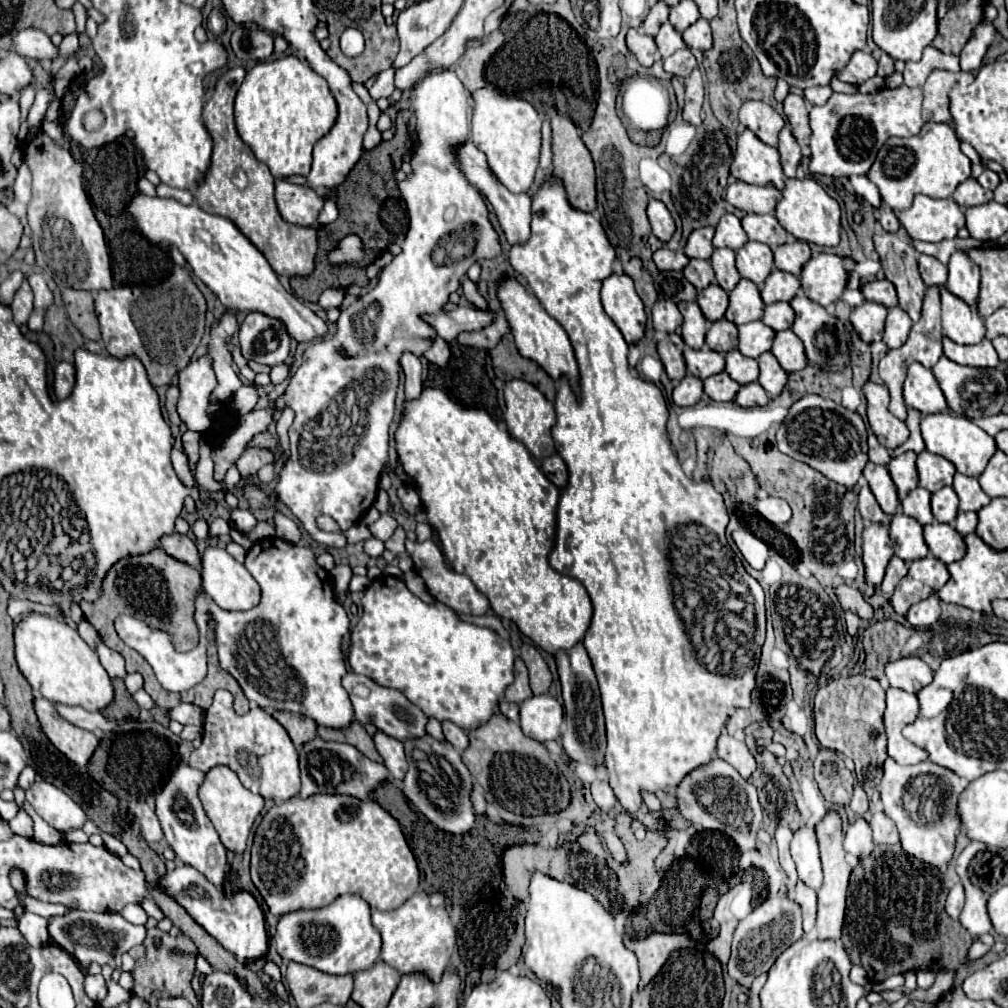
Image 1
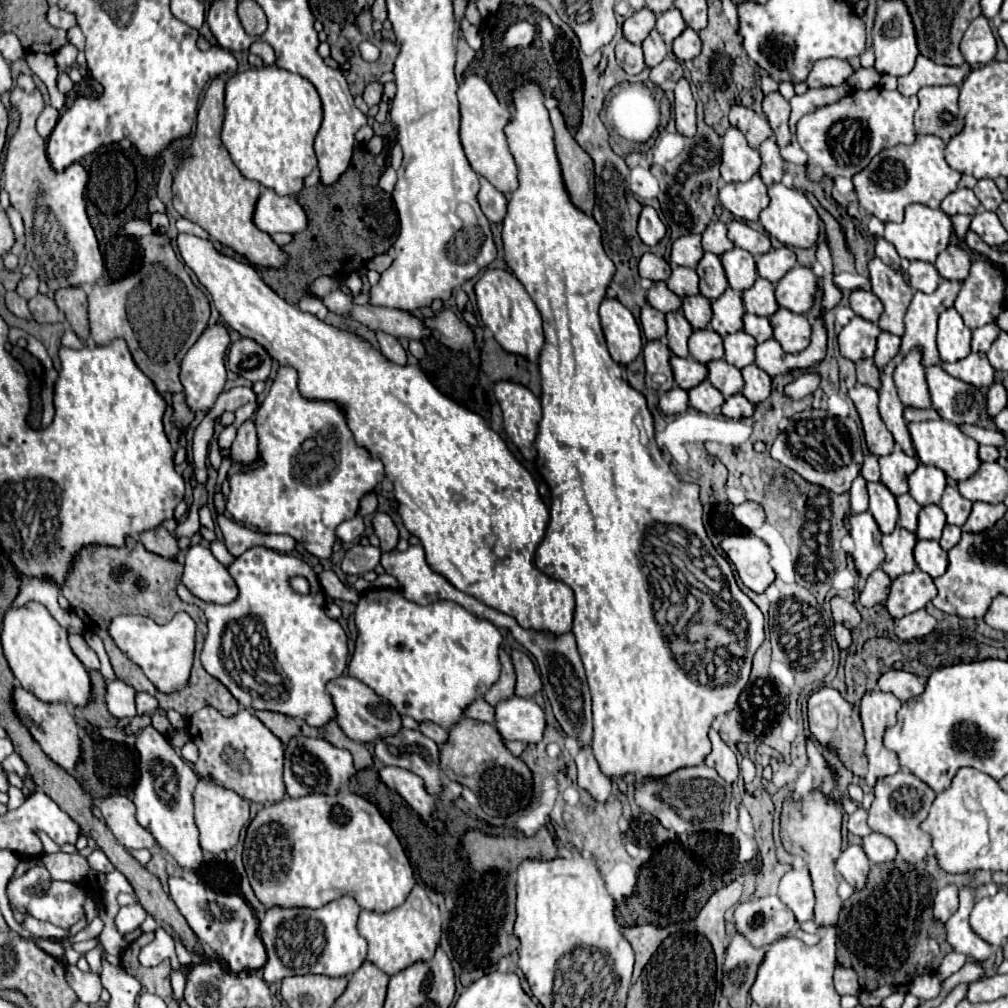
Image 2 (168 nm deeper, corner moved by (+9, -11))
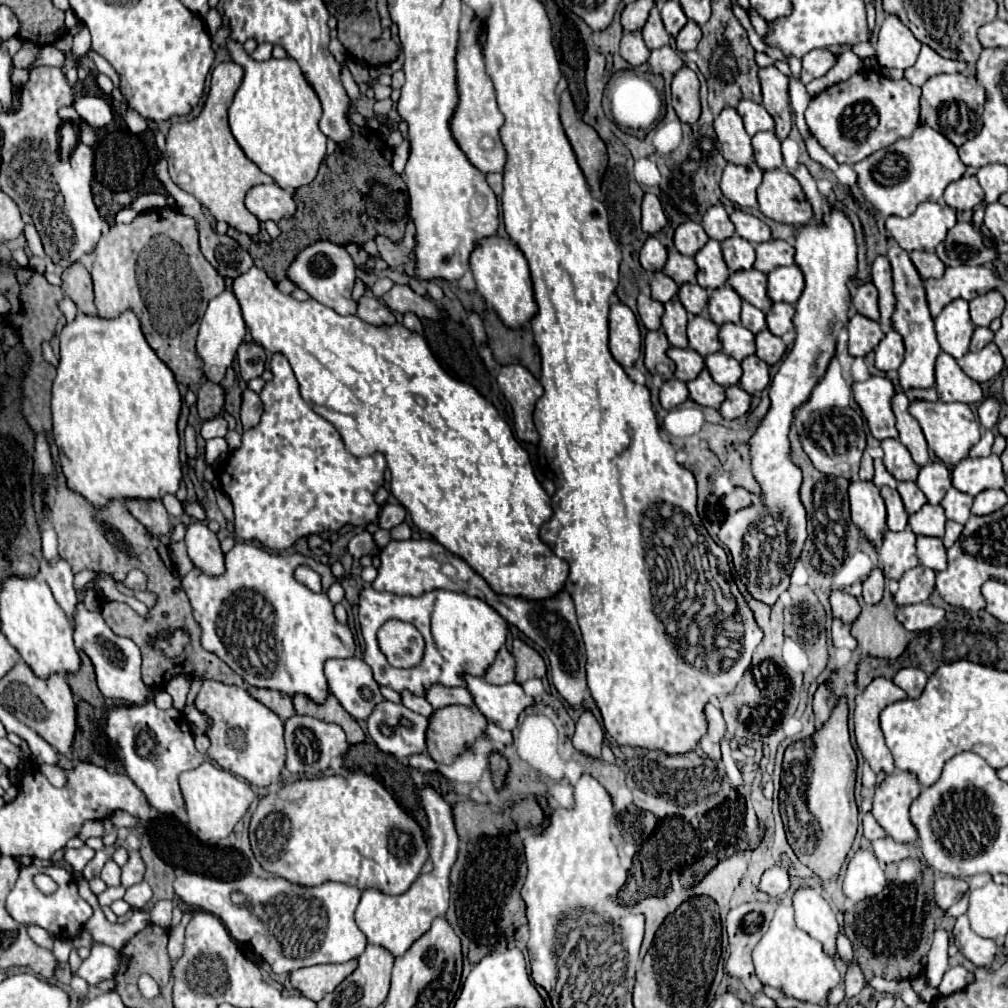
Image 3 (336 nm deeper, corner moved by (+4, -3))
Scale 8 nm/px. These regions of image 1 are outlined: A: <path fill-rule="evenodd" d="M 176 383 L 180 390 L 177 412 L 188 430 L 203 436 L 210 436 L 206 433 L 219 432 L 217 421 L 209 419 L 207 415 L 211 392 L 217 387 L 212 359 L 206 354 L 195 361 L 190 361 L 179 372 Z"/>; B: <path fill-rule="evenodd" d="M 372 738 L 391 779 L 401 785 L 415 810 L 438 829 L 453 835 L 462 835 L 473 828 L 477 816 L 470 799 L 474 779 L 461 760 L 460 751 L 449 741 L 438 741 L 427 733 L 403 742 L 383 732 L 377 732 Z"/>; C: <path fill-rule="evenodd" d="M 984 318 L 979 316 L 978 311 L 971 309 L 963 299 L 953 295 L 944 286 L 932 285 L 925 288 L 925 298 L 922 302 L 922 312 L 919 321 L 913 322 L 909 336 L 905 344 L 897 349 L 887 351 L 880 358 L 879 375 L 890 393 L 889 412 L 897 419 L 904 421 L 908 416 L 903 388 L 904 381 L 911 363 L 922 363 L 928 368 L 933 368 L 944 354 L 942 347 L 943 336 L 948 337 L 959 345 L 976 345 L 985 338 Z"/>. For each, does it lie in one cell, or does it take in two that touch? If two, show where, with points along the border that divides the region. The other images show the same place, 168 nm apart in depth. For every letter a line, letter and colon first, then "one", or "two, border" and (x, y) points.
A: one
B: two, border (403, 742), (403, 751), (408, 767), (400, 784)
C: two, border (944, 288), (940, 292), (940, 319), (943, 335)

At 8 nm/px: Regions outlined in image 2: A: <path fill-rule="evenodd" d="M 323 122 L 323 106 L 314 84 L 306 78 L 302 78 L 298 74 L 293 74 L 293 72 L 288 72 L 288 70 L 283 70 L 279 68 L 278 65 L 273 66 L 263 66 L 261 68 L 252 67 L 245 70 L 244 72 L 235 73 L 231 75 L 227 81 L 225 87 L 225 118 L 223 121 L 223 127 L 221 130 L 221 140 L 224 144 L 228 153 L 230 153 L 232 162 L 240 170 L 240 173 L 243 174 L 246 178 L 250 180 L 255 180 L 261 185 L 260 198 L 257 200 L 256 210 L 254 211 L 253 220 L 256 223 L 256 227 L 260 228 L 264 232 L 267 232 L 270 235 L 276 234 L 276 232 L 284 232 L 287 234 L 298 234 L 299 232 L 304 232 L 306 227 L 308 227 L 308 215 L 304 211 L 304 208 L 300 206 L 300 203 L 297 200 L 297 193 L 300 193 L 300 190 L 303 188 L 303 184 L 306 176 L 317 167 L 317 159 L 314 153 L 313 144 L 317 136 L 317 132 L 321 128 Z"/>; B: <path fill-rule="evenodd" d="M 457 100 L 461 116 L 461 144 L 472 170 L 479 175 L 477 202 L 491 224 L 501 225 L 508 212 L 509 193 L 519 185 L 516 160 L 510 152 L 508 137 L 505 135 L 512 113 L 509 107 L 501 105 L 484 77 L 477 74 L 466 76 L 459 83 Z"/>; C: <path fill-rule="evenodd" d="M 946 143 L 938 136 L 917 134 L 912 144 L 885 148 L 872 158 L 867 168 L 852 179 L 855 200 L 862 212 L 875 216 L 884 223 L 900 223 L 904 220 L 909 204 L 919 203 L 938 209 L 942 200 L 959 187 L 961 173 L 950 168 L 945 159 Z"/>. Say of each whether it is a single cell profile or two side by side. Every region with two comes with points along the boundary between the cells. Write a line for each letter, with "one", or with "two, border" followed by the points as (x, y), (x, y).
A: two, border (261, 187), (270, 187), (279, 195), (292, 194), (295, 196)
B: two, border (479, 177), (485, 177), (508, 197)
C: one

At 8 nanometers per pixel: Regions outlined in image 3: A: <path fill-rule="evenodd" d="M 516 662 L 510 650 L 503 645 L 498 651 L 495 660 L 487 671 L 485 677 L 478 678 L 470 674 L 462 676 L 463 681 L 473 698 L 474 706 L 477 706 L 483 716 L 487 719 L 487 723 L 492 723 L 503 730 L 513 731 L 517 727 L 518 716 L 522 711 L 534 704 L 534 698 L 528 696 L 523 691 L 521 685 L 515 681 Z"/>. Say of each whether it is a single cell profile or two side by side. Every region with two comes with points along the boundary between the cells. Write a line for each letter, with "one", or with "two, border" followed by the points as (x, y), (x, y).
A: two, border (483, 679), (494, 684), (514, 681)

